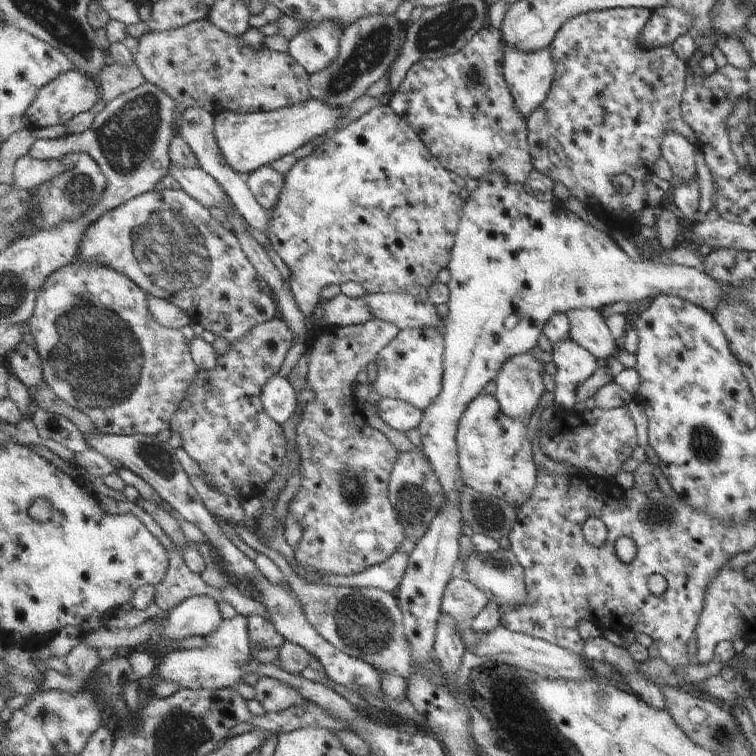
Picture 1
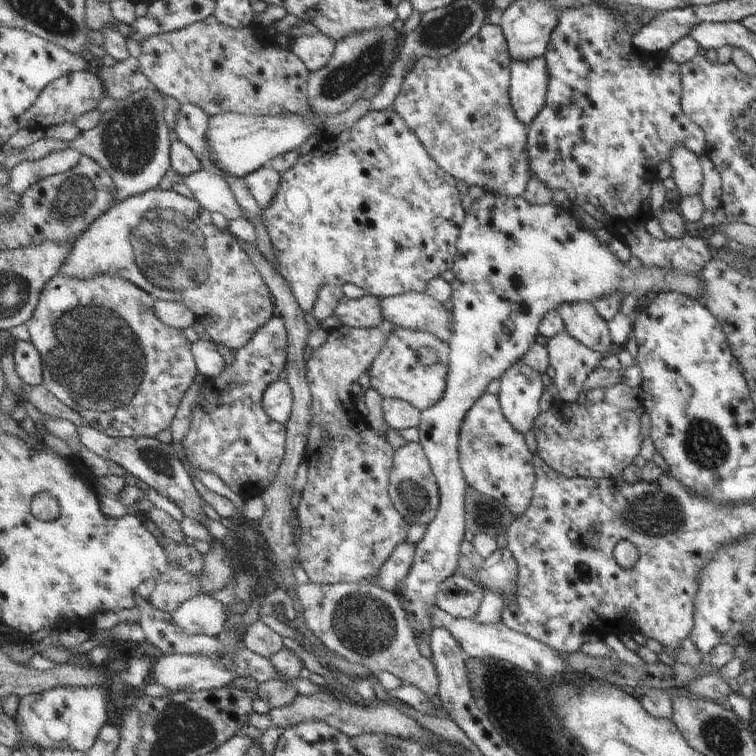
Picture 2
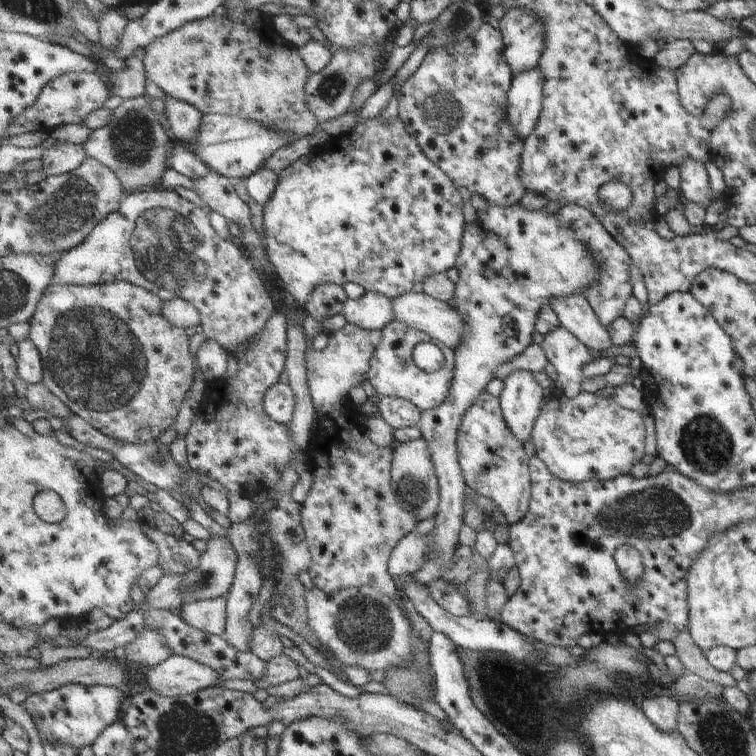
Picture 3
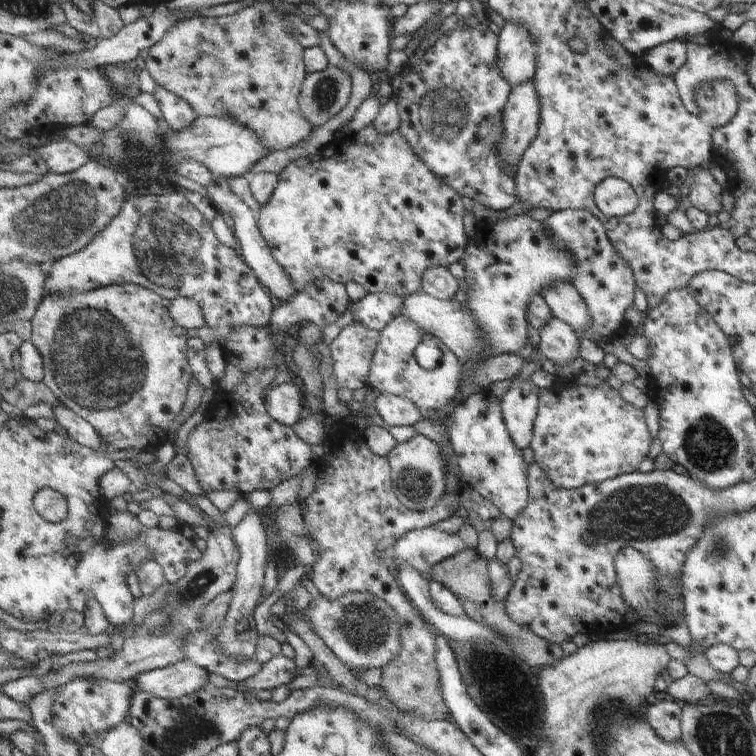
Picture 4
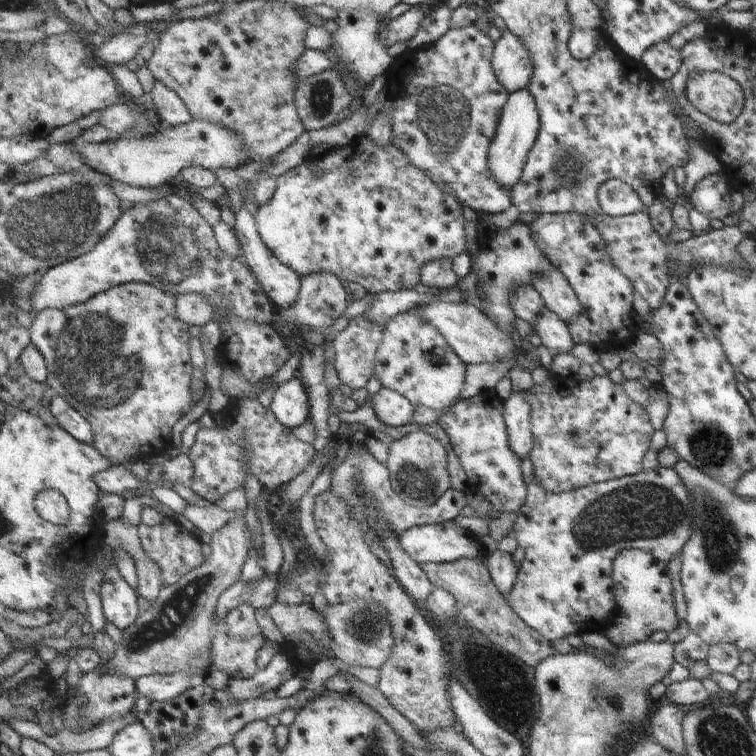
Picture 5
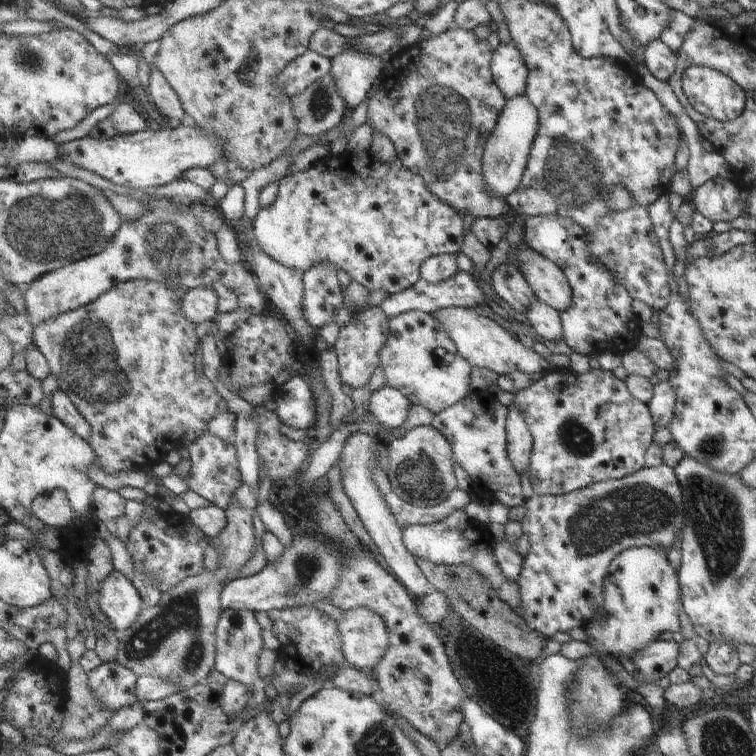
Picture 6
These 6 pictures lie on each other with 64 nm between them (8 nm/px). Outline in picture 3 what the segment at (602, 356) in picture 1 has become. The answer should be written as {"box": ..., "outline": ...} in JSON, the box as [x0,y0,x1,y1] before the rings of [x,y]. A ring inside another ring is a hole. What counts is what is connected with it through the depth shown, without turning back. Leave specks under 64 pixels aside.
{"box":[550,294,613,350],"outline":[[[581,294],[553,298],[550,305],[557,312],[562,326],[568,328],[589,348],[609,350],[613,344],[608,328],[605,328],[593,310],[589,300]]]}

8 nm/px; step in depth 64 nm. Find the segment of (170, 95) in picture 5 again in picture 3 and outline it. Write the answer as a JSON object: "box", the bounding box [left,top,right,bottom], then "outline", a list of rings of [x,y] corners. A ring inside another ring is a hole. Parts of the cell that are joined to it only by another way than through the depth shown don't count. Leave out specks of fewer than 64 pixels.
{"box":[160,93,204,142],"outline":[[[163,93],[160,96],[172,132],[178,142],[193,142],[203,126],[204,114],[192,104]]]}

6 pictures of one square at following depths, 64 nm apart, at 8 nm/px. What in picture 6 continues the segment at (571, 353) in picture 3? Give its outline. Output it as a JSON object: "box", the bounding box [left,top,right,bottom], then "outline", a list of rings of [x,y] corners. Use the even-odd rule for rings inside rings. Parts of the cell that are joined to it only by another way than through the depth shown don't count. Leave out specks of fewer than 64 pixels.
{"box":[525,300,564,340],"outline":[[[535,300],[531,308],[525,312],[527,320],[539,335],[547,340],[564,340],[563,323],[560,312],[545,304],[541,300]]]}

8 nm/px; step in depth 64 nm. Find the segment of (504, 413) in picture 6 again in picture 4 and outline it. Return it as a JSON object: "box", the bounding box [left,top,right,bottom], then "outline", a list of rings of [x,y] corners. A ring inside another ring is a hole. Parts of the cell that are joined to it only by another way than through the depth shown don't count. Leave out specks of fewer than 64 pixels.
{"box":[448,389,530,521],"outline":[[[485,389],[473,394],[451,413],[448,440],[457,456],[465,486],[471,486],[515,521],[525,511],[530,500],[530,465],[523,458],[523,450],[515,444],[503,416],[502,399]]]}

